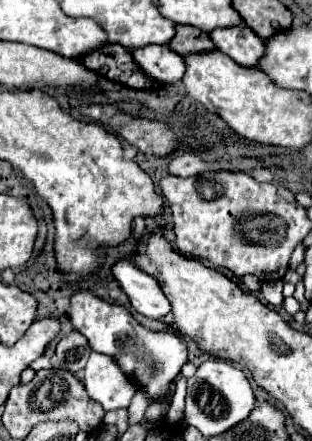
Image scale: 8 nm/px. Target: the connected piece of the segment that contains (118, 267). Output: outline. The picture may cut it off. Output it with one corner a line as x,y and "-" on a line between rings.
118,259
112,265
112,275
138,313
150,319
162,319
170,311
170,303
164,297
158,281
138,269
134,263

